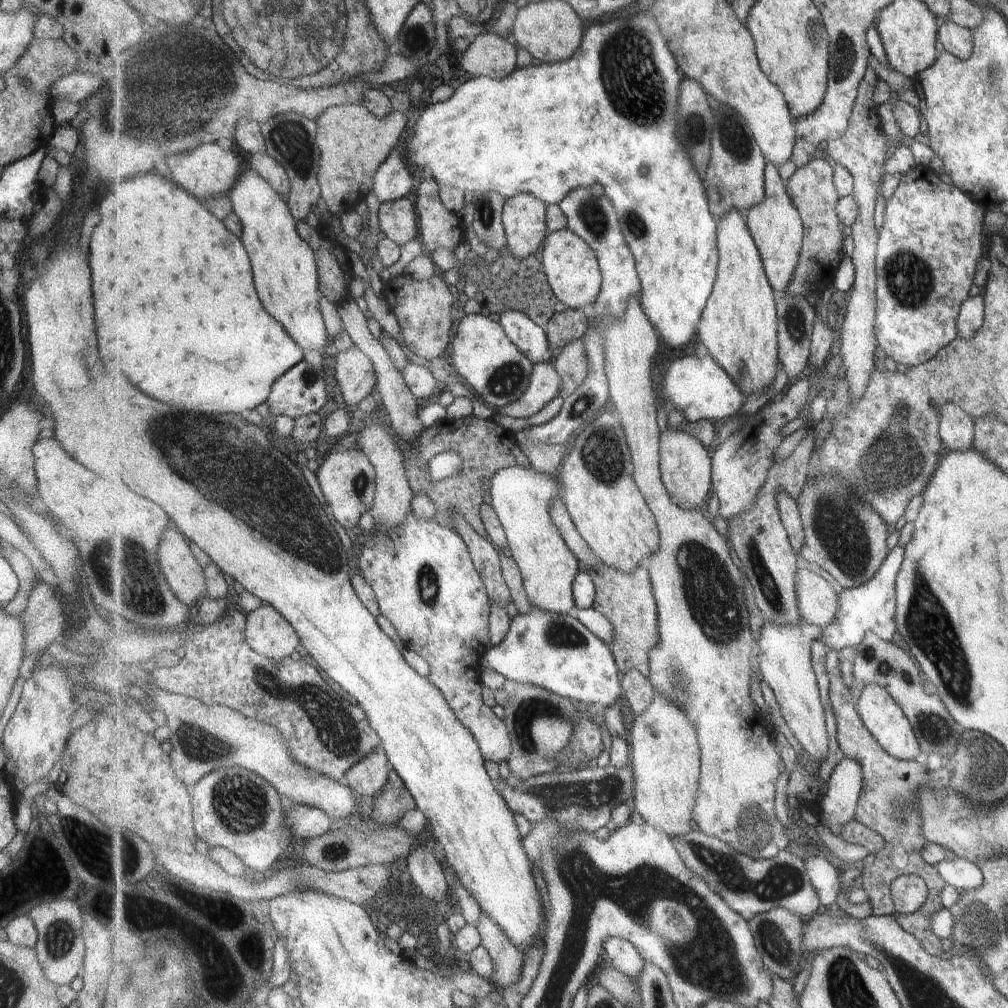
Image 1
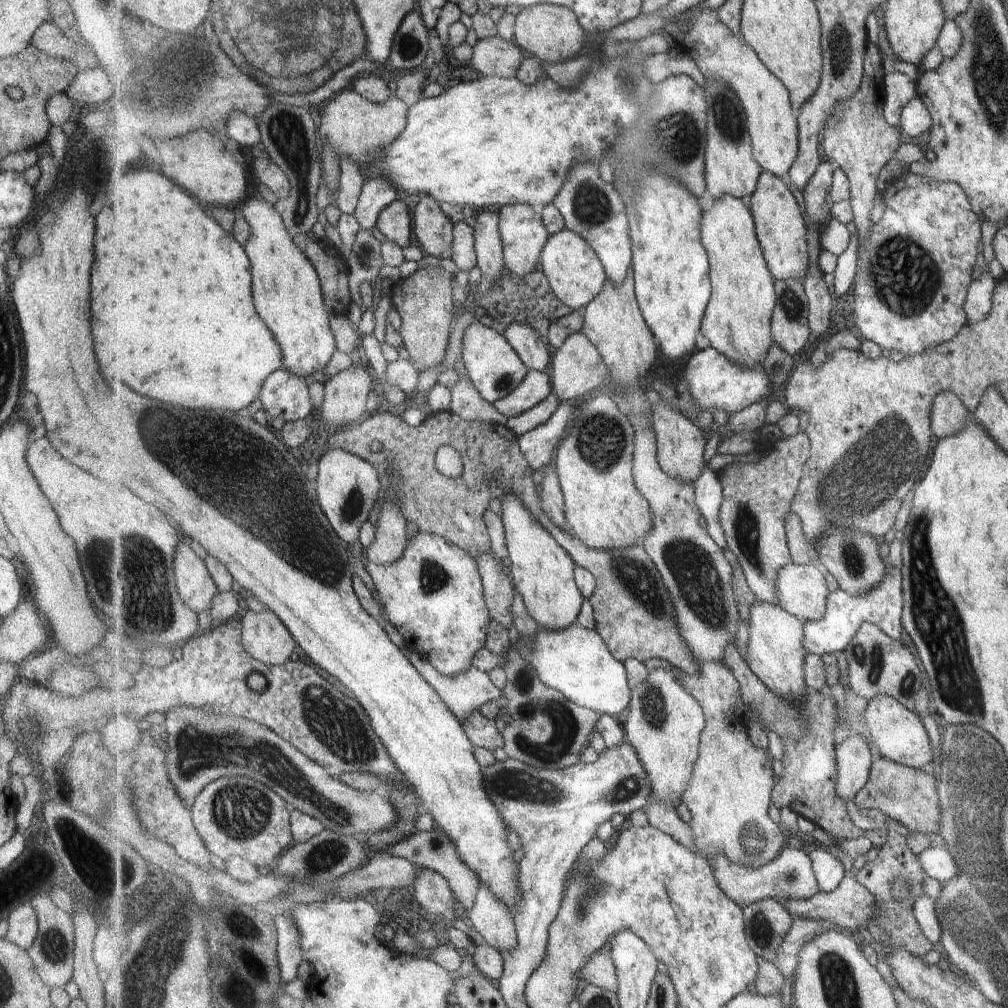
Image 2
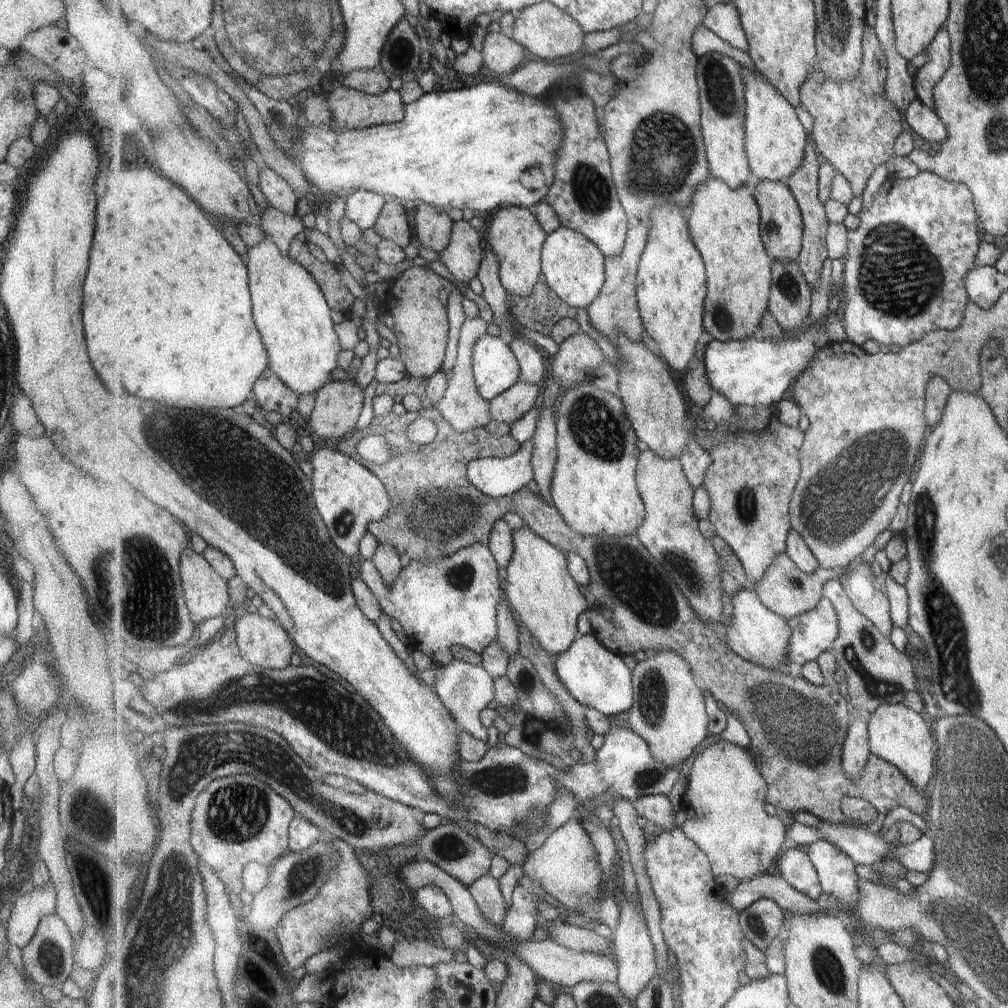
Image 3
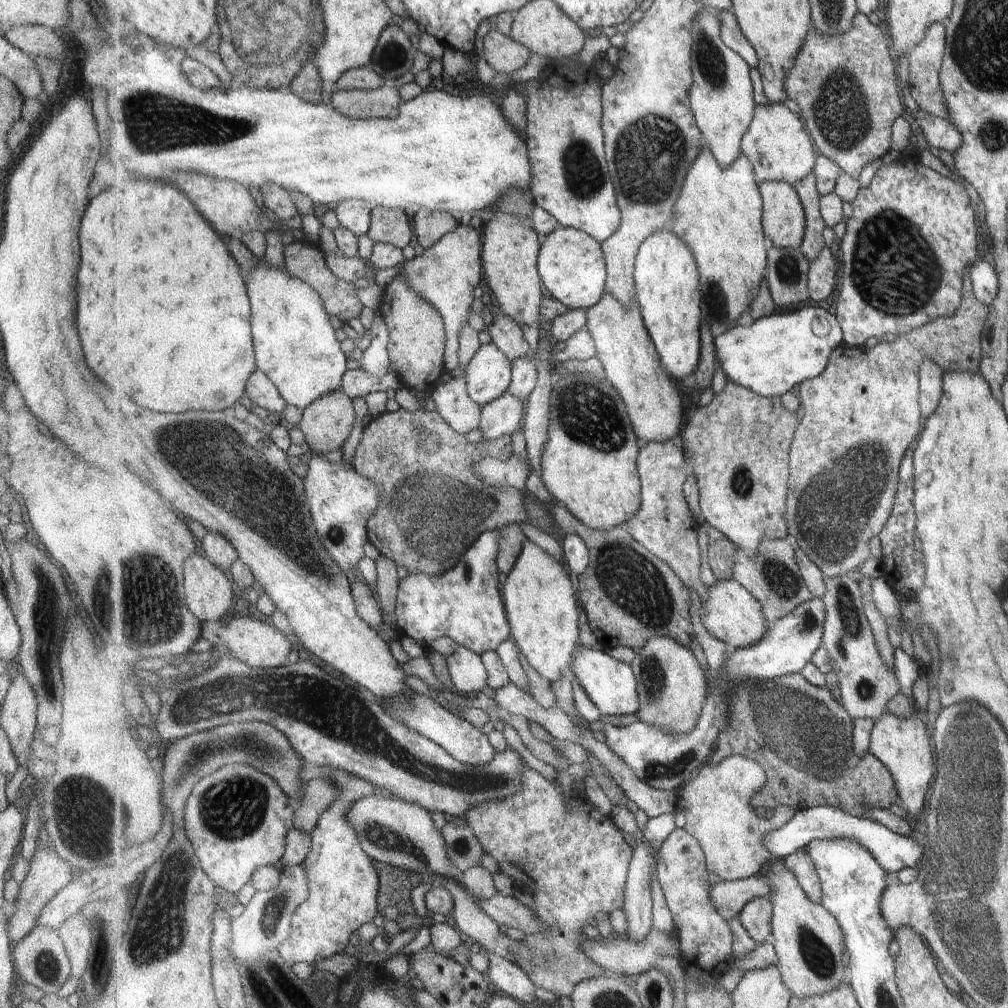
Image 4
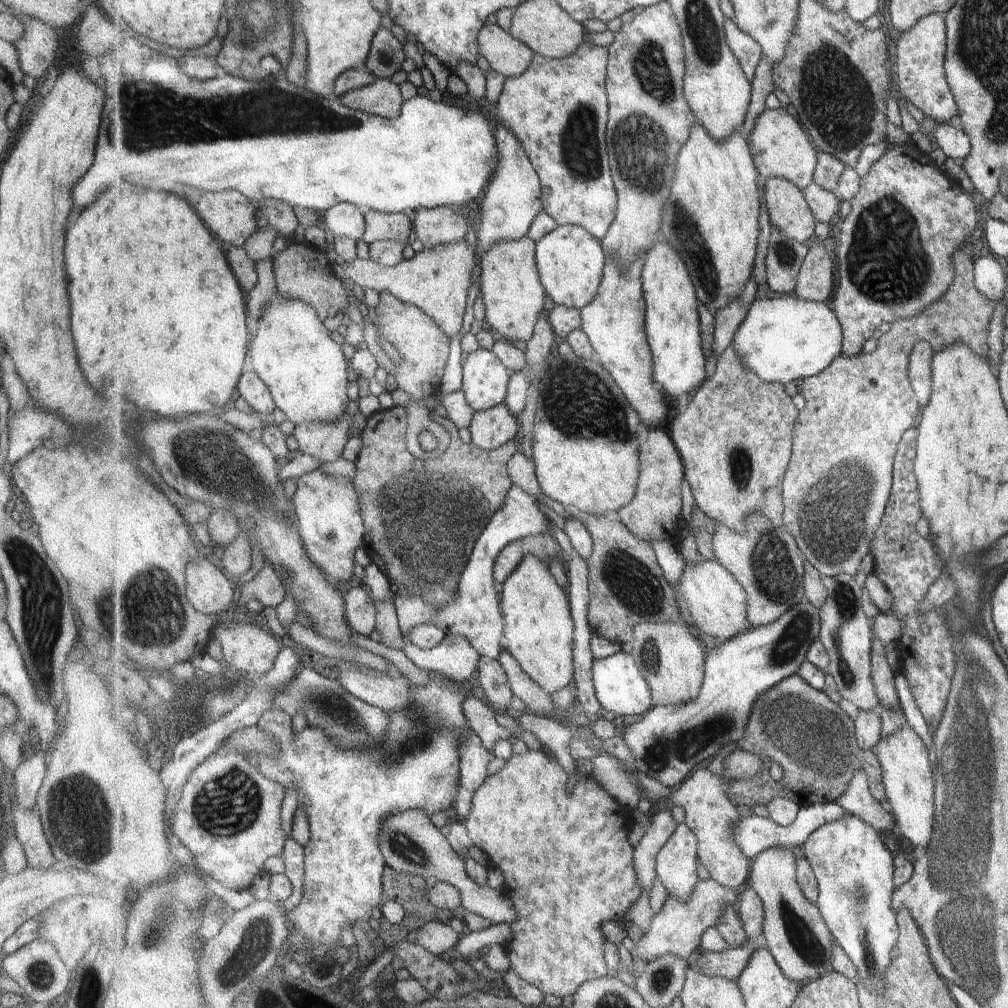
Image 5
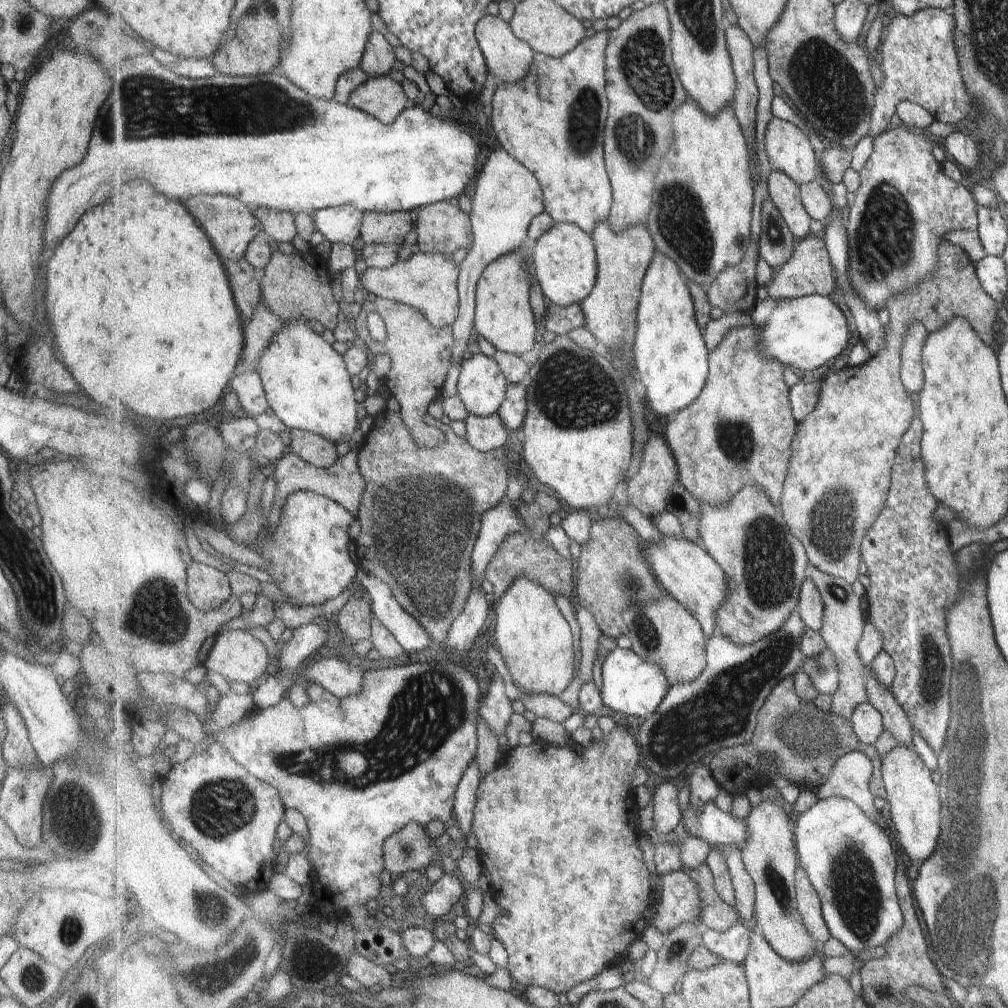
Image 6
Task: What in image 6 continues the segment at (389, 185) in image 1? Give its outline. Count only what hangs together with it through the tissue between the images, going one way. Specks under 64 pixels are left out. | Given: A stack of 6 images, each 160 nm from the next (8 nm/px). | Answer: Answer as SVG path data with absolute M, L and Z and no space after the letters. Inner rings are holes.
M351 205L329 207L313 213L316 228L332 243L358 245L364 212Z

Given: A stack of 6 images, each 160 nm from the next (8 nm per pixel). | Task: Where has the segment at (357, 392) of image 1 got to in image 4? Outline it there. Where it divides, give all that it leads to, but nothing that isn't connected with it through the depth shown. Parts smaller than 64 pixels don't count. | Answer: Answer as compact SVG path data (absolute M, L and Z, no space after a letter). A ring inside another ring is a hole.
M337 389L303 410L299 426L309 448L316 454L325 454L343 448L355 421L353 399Z

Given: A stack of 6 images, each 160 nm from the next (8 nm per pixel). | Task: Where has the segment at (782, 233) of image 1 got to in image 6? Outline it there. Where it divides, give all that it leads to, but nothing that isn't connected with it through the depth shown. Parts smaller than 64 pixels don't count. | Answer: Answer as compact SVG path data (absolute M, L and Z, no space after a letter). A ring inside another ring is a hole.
M773 170L768 178L768 189L797 240L807 238L811 234L811 215L803 204L800 186L787 173Z

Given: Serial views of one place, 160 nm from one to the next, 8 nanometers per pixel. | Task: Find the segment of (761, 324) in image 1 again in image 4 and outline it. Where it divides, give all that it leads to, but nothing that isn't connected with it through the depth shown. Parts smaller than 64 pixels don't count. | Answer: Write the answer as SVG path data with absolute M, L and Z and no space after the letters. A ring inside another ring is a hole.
M704 146L693 163L687 184L674 210L674 225L671 229L687 243L697 261L702 283L702 320L711 327L714 337L738 324L738 320L752 307L762 282L767 280L770 242L763 226L764 200L758 184L753 165L745 155L736 160L731 170L727 171L709 148Z

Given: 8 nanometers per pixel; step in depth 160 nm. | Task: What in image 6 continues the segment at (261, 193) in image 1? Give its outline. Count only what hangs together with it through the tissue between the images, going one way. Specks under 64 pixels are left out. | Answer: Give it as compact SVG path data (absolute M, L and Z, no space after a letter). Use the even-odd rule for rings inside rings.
M305 319L285 322L284 329L271 339L270 346L263 353L255 370L262 376L270 408L291 429L299 429L316 435L321 435L332 443L353 436L360 426L359 408L361 407L356 389L351 384L351 373L346 365L344 355L339 354L321 335L321 329Z

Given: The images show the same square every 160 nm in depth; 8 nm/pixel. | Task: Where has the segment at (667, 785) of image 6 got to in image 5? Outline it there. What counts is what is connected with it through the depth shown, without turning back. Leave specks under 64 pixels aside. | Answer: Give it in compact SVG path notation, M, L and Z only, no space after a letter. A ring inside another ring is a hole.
M663 810L652 816L650 828L634 850L635 872L639 874L639 886L645 894L653 890L657 880L657 856L678 826L670 811Z

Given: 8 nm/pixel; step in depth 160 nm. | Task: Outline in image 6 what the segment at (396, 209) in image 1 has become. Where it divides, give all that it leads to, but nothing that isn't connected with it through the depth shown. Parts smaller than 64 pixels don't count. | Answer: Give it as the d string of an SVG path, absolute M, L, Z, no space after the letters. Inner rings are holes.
M409 211L364 213L360 243L405 245L408 234L414 230L413 215Z

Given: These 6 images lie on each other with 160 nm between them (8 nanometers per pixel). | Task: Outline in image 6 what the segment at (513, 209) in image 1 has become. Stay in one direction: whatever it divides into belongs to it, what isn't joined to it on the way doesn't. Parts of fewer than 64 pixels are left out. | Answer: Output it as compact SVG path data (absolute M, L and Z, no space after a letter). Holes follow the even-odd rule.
M517 251L494 260L485 267L476 292L475 330L496 349L513 354L525 354L537 346L537 324L530 301L532 274L524 256Z

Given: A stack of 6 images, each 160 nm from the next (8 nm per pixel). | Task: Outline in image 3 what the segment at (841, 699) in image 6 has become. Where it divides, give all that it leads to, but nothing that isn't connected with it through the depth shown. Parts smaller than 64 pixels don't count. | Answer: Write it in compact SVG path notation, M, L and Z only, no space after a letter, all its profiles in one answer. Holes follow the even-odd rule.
M831 579L825 583L824 596L835 605L840 618L840 633L832 652L836 656L838 666L847 676L847 689L850 704L856 715L873 714L882 704L901 703L909 690L917 689L916 664L909 652L901 652L889 637L855 608L848 592L839 579Z

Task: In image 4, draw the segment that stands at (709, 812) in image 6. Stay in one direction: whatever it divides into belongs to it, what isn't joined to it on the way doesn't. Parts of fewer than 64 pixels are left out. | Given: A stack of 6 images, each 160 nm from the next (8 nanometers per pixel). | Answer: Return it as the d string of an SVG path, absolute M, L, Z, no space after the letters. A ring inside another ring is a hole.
M823 805L797 811L795 816L780 829L769 831L763 838L766 847L772 852L774 860L783 860L800 850L807 850L814 840L847 839L857 842L861 848L879 862L887 872L899 872L905 867L915 867L921 858L921 848L911 837L904 837L877 821L851 816L841 808Z

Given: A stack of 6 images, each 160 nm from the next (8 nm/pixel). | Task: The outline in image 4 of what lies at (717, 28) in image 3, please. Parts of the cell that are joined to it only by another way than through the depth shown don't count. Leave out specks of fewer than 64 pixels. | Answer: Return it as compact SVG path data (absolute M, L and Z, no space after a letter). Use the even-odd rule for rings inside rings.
M715 11L722 22L722 39L726 45L738 52L749 64L756 67L760 63L757 51L741 30L737 15L734 11Z

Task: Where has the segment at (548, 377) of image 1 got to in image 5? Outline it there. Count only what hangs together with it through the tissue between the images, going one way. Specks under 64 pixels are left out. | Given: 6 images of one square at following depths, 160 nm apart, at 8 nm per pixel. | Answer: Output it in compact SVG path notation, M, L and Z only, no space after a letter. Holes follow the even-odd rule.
M505 403L485 412L475 412L468 430L473 444L485 452L497 450L521 436L520 422Z

